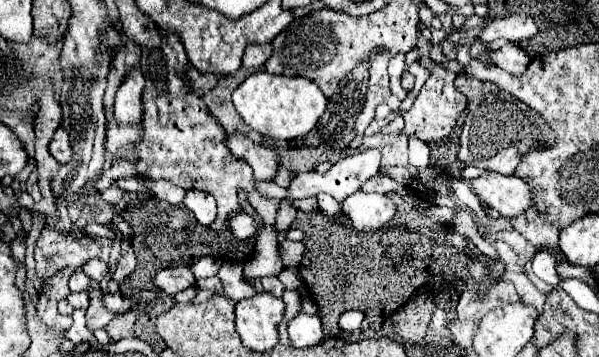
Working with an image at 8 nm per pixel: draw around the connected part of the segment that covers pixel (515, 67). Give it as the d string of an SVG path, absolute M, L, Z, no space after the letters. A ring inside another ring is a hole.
M507 45L501 47L497 51L489 51L489 55L479 57L481 61L493 61L497 63L501 69L509 71L511 75L523 75L527 71L527 55L523 49Z

